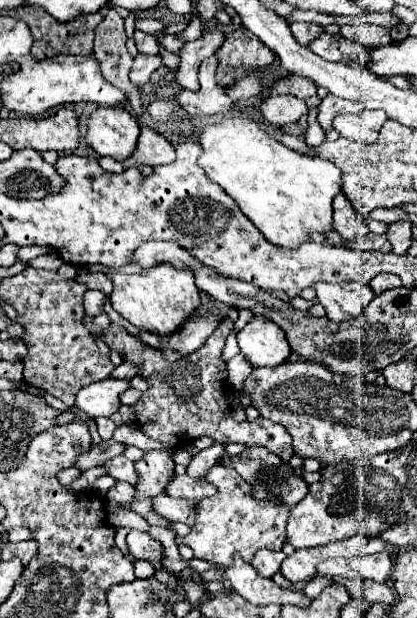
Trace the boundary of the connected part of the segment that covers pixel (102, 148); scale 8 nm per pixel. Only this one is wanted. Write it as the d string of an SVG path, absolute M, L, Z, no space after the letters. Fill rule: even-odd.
M99 107L87 121L87 143L101 155L125 161L137 147L139 125L123 107Z

